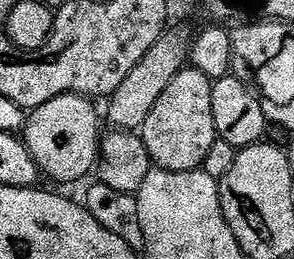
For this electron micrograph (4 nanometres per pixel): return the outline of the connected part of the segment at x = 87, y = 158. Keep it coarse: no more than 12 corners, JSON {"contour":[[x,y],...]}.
{"contour":[[68,94],[30,109],[21,139],[40,173],[96,171],[101,112]]}

